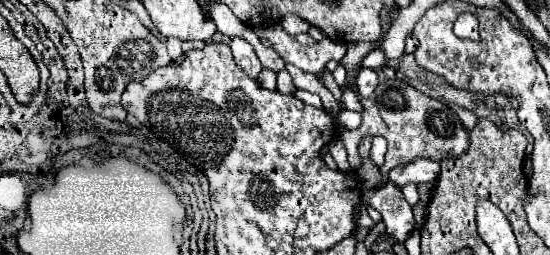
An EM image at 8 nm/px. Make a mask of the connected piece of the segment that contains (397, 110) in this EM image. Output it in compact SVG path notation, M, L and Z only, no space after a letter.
M402 80L380 82L380 88L374 90L372 98L370 100L360 98L360 104L364 106L362 124L357 129L345 130L342 140L348 148L348 144L358 144L360 138L366 134L386 138L388 152L386 152L386 162L380 168L384 182L388 182L390 168L396 168L400 164L408 164L420 156L436 160L436 162L448 160L448 158L458 158L470 146L468 130L462 126L458 114L450 106L418 92L410 84L404 84Z

